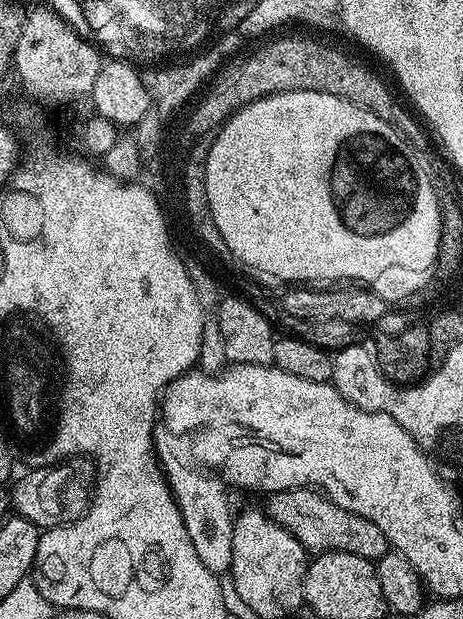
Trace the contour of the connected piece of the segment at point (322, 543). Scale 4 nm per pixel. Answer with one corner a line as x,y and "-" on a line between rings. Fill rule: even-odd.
317,489
279,490
271,493
269,498
270,517
292,536
296,536
296,540
300,540
300,544
311,555
344,552
377,560
388,552
386,536
376,524
372,524
372,520
364,520
364,516
356,516
356,512
340,508

